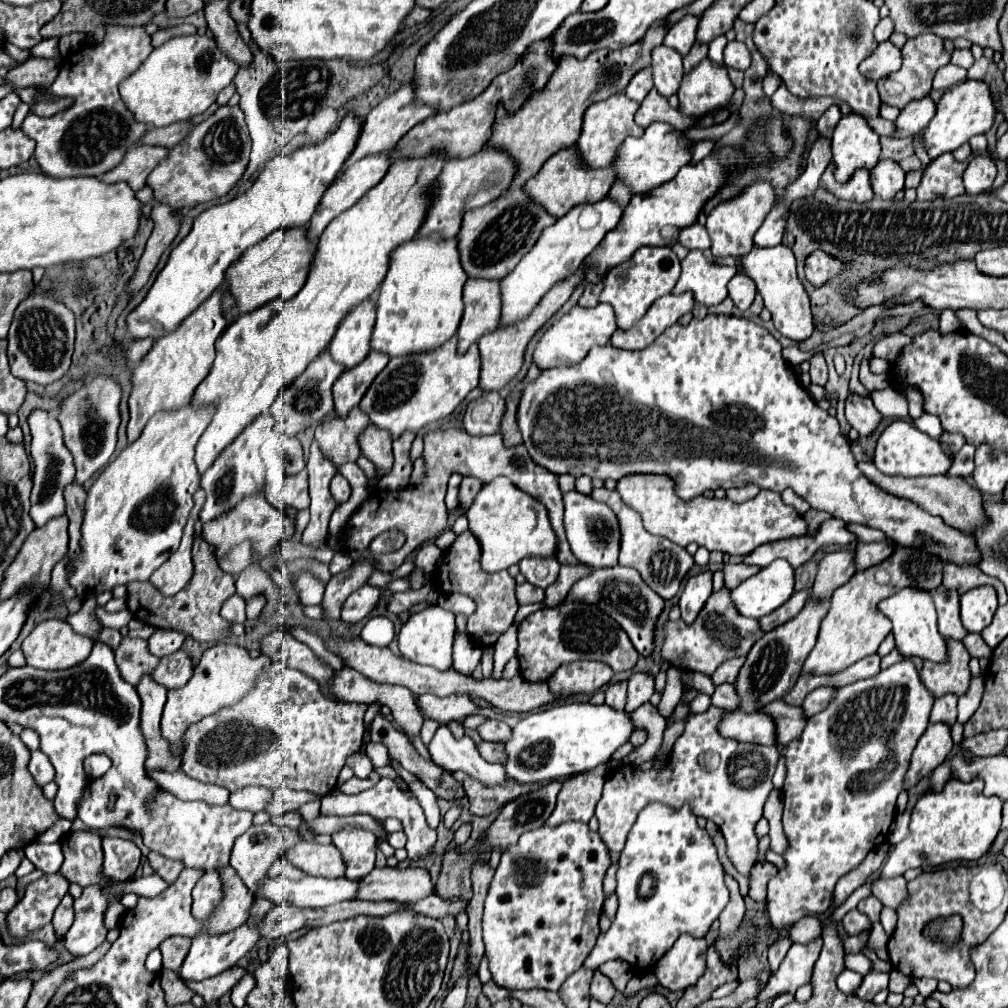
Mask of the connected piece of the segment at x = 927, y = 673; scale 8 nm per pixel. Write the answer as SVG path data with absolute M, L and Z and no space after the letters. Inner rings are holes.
M946 640L948 642L948 654L950 660L948 664L928 664L924 662L924 668L920 672L920 678L926 686L926 690L934 698L942 698L946 694L954 696L964 696L970 686L970 654L964 648L960 640Z

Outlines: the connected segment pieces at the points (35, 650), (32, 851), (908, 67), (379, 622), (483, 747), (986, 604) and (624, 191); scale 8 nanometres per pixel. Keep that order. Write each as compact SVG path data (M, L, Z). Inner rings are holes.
M64 620L40 622L22 642L26 664L40 670L66 670L80 664L92 650L88 636L76 634Z
M32 842L28 848L24 848L24 856L44 874L54 874L60 866L64 856L60 854L60 844L40 844Z
M920 34L916 38L910 38L902 48L902 56L904 56L902 68L898 72L894 72L892 76L878 82L878 92L880 92L882 104L896 106L896 108L904 108L908 102L928 96L936 70L950 62L950 54L944 50L944 42L936 34Z
M376 616L370 618L360 634L360 638L370 644L370 646L388 646L394 638L394 626L388 618L384 616Z
M480 742L476 748L486 762L504 760L504 746L500 742Z
M992 586L972 588L960 596L960 618L968 632L982 632L998 608L996 590Z
M620 180L620 182L614 182L614 186L612 186L612 190L610 190L610 194L608 194L608 196L616 198L616 202L618 202L618 204L626 206L634 194L632 194L632 190L630 190L630 188L626 188L626 184Z

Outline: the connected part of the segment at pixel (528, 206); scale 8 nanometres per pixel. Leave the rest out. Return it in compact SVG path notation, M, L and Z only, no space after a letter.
M524 188L508 190L498 200L482 208L468 210L462 220L462 230L458 234L460 240L458 250L466 274L470 278L502 280L506 274L510 274L516 268L522 256L532 250L542 230L552 226L554 222L556 218L548 214L544 208L540 208L538 214L538 204L528 196Z

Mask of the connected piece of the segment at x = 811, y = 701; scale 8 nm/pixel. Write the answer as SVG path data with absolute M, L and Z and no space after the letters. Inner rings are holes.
M818 688L814 692L810 692L802 704L804 710L804 718L812 718L816 712L824 710L824 706L828 706L828 700L832 700L832 694L836 694L834 688Z

